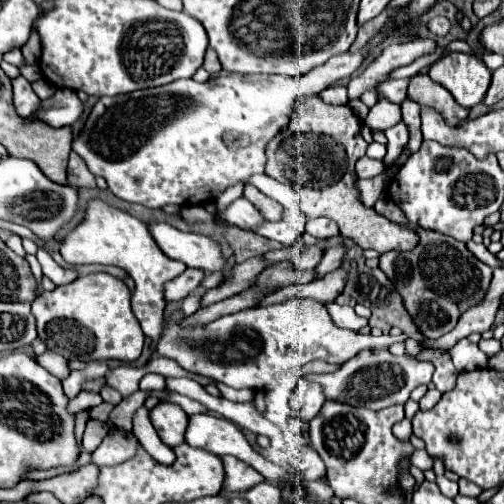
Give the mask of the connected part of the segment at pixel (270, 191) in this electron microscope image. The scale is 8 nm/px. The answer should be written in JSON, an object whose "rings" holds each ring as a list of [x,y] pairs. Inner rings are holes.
{"rings":[[[265,173],[249,177],[247,183],[251,183],[253,187],[259,187],[261,193],[277,199],[281,203],[281,207],[283,207],[281,221],[263,223],[261,227],[255,229],[255,233],[257,235],[271,235],[273,241],[281,241],[287,247],[295,245],[299,241],[301,233],[305,231],[305,219],[307,219],[301,205],[299,205],[299,201],[297,201],[297,193],[291,187],[271,179]]]}

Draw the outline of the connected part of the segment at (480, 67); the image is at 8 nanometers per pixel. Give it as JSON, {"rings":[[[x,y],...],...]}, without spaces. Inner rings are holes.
{"rings":[[[451,53],[439,59],[429,67],[427,75],[445,87],[453,99],[467,109],[483,101],[491,83],[491,71],[483,61],[465,53]]]}

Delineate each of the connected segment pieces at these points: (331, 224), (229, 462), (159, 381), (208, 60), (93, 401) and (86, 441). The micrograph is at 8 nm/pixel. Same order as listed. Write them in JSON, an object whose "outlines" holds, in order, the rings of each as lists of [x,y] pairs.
{"outlines":[[[[323,217],[323,219],[309,219],[307,221],[307,233],[311,233],[317,239],[325,239],[325,237],[339,235],[339,229],[337,229],[335,221]]],[[[223,457],[223,465],[225,465],[227,479],[231,479],[231,491],[229,493],[247,491],[247,489],[265,481],[261,473],[257,473],[255,469],[251,469],[251,465],[247,465],[235,457]]],[[[149,373],[141,379],[141,385],[139,385],[143,391],[163,391],[165,389],[165,381],[163,381],[163,375],[155,375],[155,373]]],[[[209,47],[207,53],[205,53],[205,63],[203,63],[203,69],[207,69],[211,75],[219,75],[221,73],[221,65],[219,65],[219,59],[217,59],[217,53]]],[[[82,391],[77,397],[70,400],[68,405],[68,411],[77,415],[80,411],[91,409],[100,405],[103,399],[100,394],[89,393]]],[[[89,419],[89,421],[87,421],[87,427],[85,427],[85,433],[83,433],[83,443],[81,443],[83,451],[93,453],[93,451],[99,447],[99,443],[103,441],[103,437],[105,437],[107,433],[109,433],[107,423],[101,423],[101,421],[97,421],[97,419]]]]}

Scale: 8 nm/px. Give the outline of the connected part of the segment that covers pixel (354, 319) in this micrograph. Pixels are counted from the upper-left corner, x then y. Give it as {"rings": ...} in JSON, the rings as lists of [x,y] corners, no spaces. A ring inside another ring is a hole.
{"rings":[[[327,303],[325,305],[327,311],[331,313],[333,321],[337,327],[343,327],[343,329],[351,329],[351,331],[357,331],[361,327],[367,325],[367,319],[359,317],[353,307],[343,307],[343,305],[335,305],[335,303]]]}

